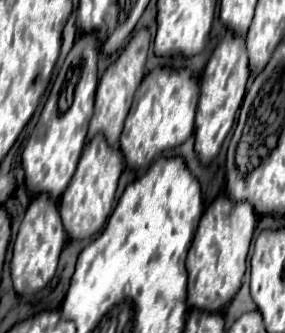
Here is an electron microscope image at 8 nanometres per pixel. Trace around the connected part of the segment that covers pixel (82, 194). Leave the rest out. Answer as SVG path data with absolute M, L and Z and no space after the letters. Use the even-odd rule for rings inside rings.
M98 133L94 139L86 143L76 173L58 203L62 223L70 239L88 239L104 227L108 215L112 213L112 203L122 169L124 169L124 155L120 153L118 147L110 147L102 133Z

